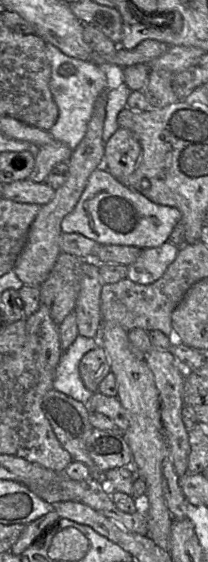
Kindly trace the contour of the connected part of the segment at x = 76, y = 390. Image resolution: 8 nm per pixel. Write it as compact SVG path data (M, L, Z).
M78 335L72 345L62 353L55 370L53 389L57 390L84 405L87 404L93 392L88 390L79 373L79 363L82 357L96 348L93 338Z

